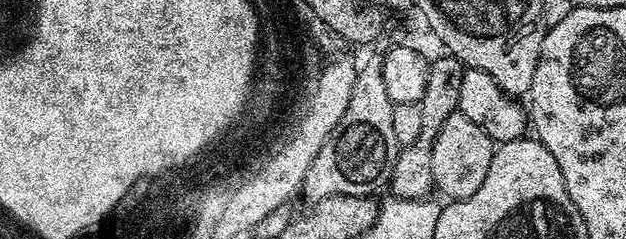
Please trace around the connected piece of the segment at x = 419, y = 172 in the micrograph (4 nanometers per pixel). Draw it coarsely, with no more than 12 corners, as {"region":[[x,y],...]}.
{"region":[[451,55],[428,66],[420,135],[390,165],[397,198],[433,192],[430,155],[460,107],[465,66]]}

